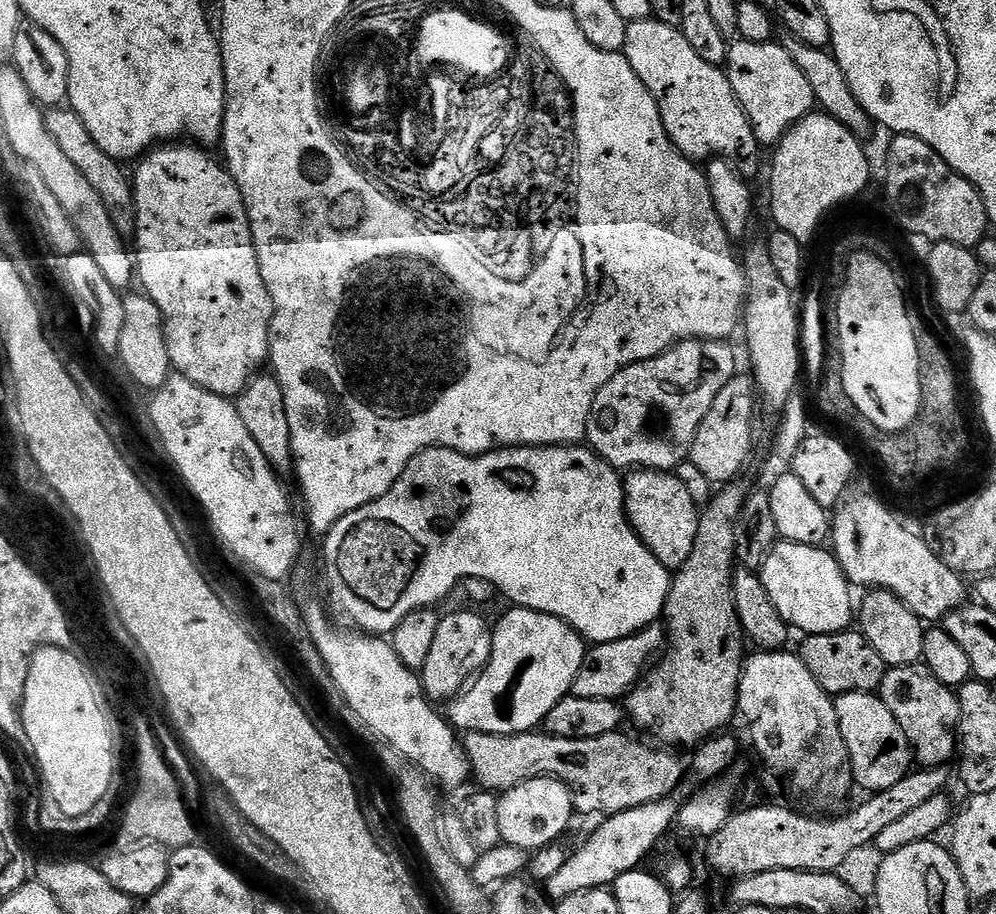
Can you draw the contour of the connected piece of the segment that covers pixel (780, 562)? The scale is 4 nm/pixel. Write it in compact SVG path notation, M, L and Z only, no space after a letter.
M778 542L772 547L772 552L766 558L764 567L759 569L762 582L766 586L766 594L770 594L770 602L782 614L782 618L793 629L796 628L800 634L817 636L818 634L834 634L845 631L848 624L854 620L854 600L852 604L852 592L840 564L836 561L835 555L827 547L814 544L790 544Z

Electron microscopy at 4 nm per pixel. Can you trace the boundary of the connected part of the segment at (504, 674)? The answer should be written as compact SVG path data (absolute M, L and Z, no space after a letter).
M509 607L509 612L501 618L500 621L495 621L492 629L492 653L488 659L488 665L484 667L484 671L475 677L474 682L467 685L466 691L459 698L453 699L447 705L446 719L453 728L461 733L481 732L482 734L498 734L499 736L513 736L519 732L531 732L539 729L543 725L544 719L550 714L550 710L554 710L554 706L558 706L558 702L563 700L565 696L572 691L572 683L574 678L578 678L578 670L584 661L584 653L586 651L586 641L584 637L578 635L569 624L564 620L554 618L545 612L535 612L529 608Z

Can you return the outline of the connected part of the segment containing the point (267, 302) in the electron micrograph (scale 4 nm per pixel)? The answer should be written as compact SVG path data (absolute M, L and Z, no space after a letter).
M164 142L152 148L135 165L135 167L137 166L136 176L134 172L134 179L132 180L132 193L136 207L134 259L138 273L138 284L144 287L141 289L156 303L164 319L164 337L173 369L179 375L185 376L190 382L194 382L214 394L235 398L239 396L241 390L248 385L253 376L263 369L260 367L266 364L269 359L268 335L272 325L272 295L266 290L266 282L262 282L262 274L258 266L258 254L252 241L252 223L248 220L248 211L244 205L242 194L227 167L219 159L216 161L208 152L211 151L192 142Z

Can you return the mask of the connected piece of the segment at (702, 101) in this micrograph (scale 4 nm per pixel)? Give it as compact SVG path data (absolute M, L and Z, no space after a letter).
M655 18L631 21L626 30L623 54L630 62L634 74L638 74L638 78L642 78L642 86L646 86L646 90L650 90L650 94L662 114L666 134L687 160L707 162L713 158L736 158L740 152L741 161L739 160L739 163L744 165L755 158L756 151L758 151L756 137L753 136L750 122L730 86L727 71L721 65L705 62L692 49L690 42L686 42L686 38L679 28L671 28L668 24L663 24L661 20Z

